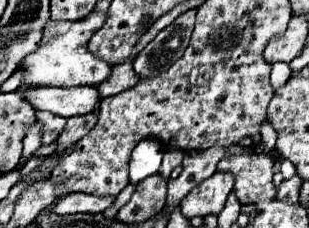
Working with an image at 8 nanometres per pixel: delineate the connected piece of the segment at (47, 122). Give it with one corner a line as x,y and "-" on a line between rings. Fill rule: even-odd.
38,113
38,119
44,123
44,137
42,137
42,145
50,145
52,141
58,139
58,135
62,133
62,129
66,127
66,119
54,113

